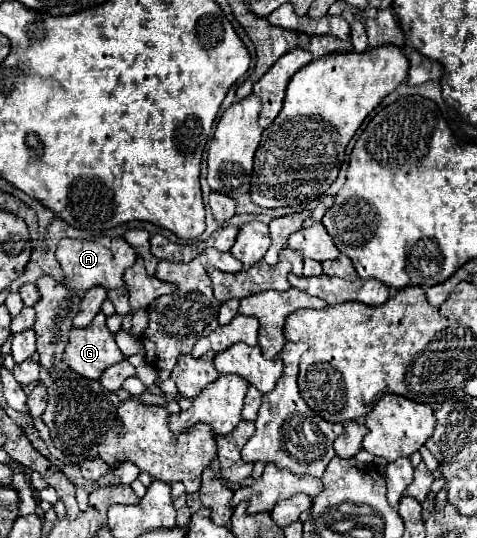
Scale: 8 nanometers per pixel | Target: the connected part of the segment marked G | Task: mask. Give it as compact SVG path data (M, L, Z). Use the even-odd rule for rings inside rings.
M101 313L101 327L95 323L81 329L73 327L63 353L65 363L87 379L99 379L109 365L125 359L115 343L113 333L107 329L105 319L107 317Z

